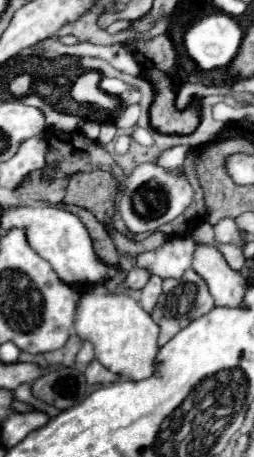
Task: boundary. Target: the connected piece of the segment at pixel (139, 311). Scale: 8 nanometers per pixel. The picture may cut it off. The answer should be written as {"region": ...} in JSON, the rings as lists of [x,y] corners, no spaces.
{"region":[[[91,288],[85,290],[77,300],[75,334],[83,342],[91,342],[95,348],[95,358],[121,378],[143,380],[145,376],[153,374],[155,356],[159,352],[157,332],[159,328],[153,324],[153,318],[129,294]]]}

